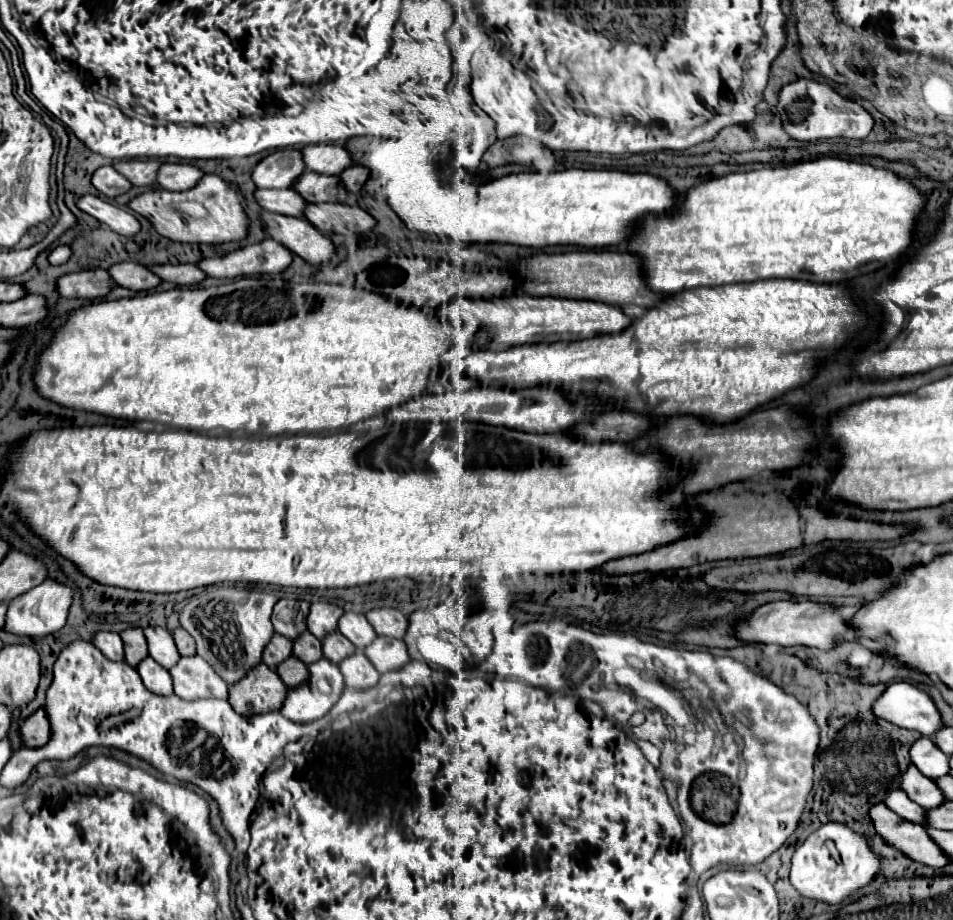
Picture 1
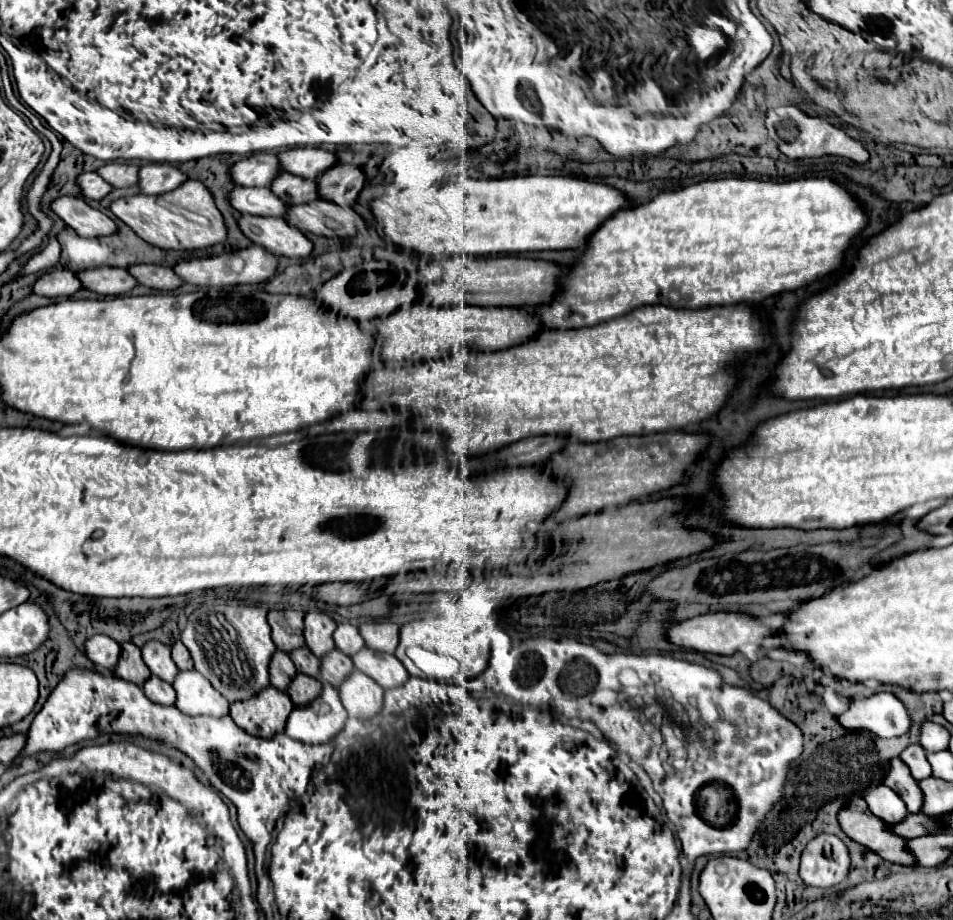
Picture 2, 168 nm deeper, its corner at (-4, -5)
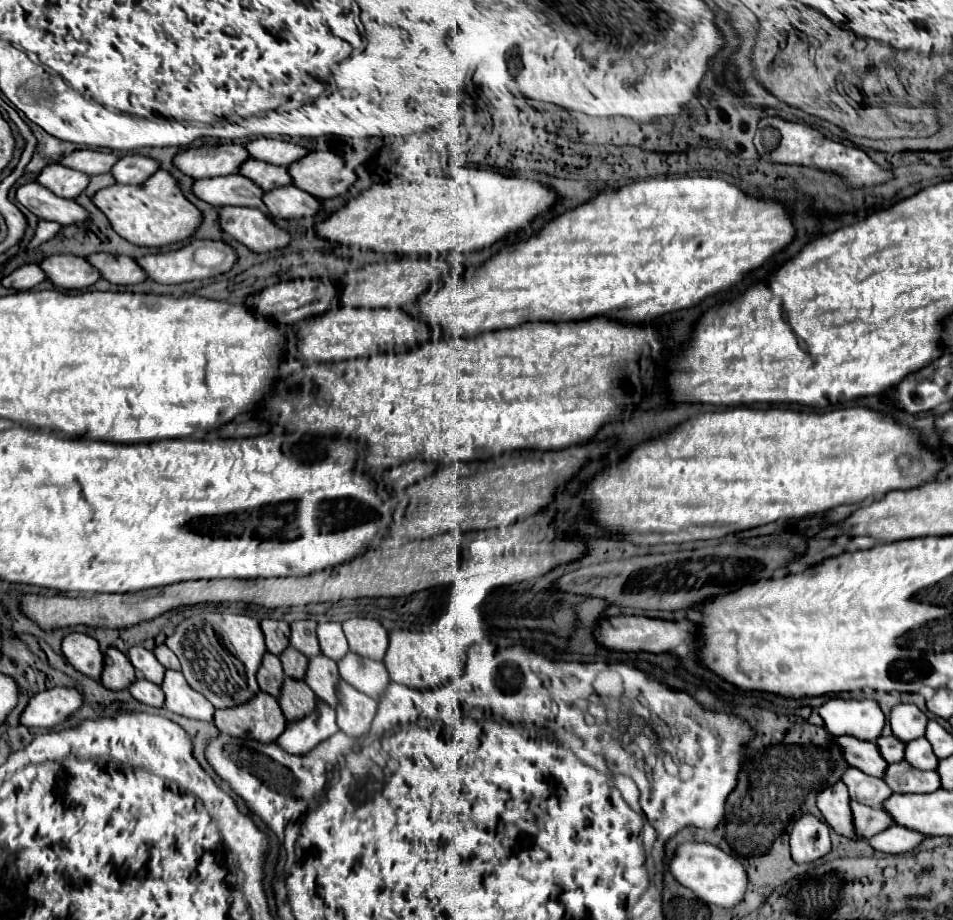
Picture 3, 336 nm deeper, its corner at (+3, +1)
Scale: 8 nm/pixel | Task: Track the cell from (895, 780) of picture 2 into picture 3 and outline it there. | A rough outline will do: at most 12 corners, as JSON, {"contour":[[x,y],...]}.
{"contour":[[847,735],[835,741],[845,759],[867,775],[883,779],[889,763],[875,741]]}

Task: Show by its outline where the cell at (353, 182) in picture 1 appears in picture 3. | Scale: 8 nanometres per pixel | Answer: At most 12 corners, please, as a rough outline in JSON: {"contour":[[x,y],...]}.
{"contour":[[313,151],[287,169],[317,199],[339,197],[355,173],[337,153]]}

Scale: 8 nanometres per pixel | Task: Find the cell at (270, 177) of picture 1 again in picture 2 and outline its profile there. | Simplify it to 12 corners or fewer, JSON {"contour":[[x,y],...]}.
{"contour":[[254,153],[230,167],[242,187],[268,187],[280,165],[274,153]]}

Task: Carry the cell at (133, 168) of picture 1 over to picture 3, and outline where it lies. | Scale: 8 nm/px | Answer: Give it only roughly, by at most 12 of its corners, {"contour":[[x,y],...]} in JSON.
{"contour":[[83,149],[61,159],[65,167],[87,175],[111,171],[113,153]]}

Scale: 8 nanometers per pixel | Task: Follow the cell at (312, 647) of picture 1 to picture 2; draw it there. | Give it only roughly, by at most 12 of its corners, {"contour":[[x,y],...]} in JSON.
{"contour":[[310,649],[290,653],[298,673],[320,677],[320,659]]}

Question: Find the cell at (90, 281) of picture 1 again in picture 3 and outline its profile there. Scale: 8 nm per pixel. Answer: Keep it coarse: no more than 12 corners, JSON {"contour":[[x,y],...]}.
{"contour":[[23,265],[1,283],[27,291],[43,283],[47,275],[39,265]]}

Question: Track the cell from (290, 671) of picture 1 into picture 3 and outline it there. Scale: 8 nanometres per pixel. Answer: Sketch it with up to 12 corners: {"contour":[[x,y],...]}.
{"contour":[[285,679],[279,705],[287,721],[315,709],[315,693],[303,679]]}

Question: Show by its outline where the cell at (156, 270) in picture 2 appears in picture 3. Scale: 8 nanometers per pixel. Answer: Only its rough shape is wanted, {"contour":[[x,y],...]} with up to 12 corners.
{"contour":[[95,253],[87,261],[107,281],[135,285],[149,279],[135,259]]}

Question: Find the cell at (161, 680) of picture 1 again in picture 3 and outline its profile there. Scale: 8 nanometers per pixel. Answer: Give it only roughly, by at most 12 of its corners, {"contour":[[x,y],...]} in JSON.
{"contour":[[147,679],[129,687],[131,695],[151,707],[165,701],[163,689]]}

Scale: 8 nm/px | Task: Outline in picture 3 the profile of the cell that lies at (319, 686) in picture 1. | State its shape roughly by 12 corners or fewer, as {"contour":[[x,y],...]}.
{"contour":[[317,699],[315,711],[289,721],[277,743],[303,755],[335,735],[335,707]]}

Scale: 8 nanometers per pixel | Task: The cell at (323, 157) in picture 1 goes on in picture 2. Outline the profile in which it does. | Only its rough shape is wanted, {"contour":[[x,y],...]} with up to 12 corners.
{"contour":[[296,147],[276,155],[280,169],[312,179],[336,163],[334,153]]}

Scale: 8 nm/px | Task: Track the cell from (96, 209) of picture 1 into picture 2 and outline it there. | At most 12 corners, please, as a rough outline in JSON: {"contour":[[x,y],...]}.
{"contour":[[80,197],[50,209],[80,237],[116,233],[116,223]]}

